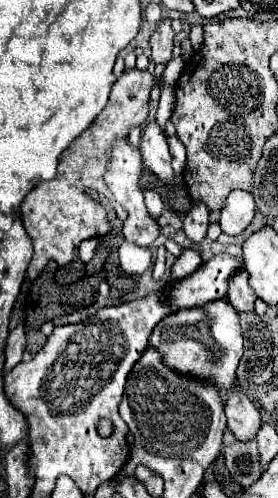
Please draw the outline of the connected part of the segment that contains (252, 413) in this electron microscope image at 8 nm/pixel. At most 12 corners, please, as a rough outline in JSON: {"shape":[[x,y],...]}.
{"shape":[[245,395],[227,397],[227,429],[253,441],[261,427],[259,409]]}

